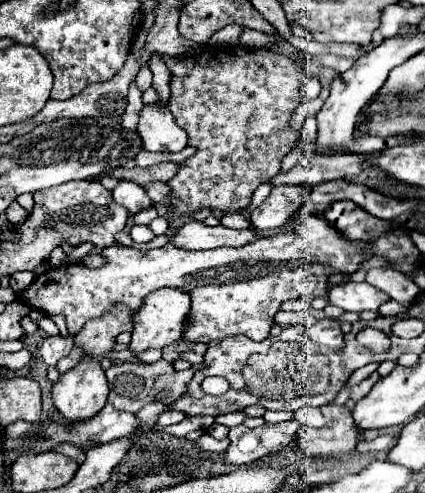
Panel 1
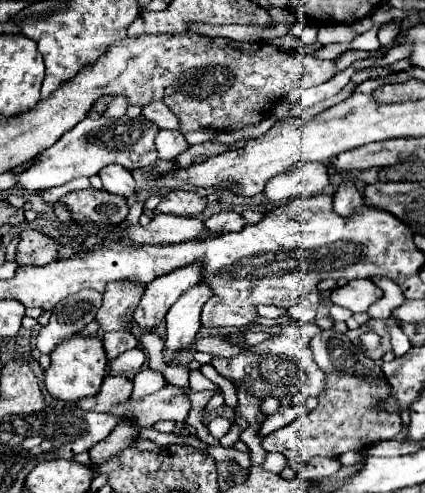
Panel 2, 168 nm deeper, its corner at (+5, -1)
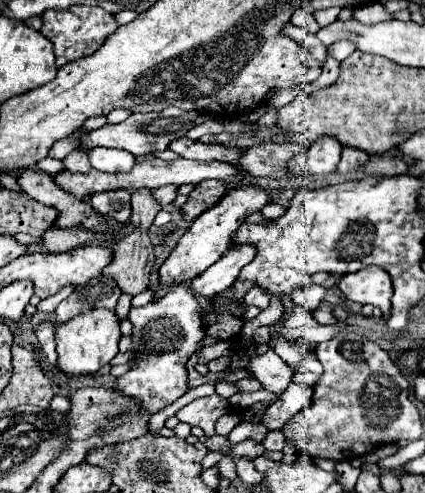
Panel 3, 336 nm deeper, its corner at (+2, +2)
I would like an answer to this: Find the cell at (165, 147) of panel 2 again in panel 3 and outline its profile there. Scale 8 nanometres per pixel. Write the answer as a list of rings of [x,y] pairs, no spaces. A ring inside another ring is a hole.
[[[187,137],[175,139],[169,145],[171,151],[175,151],[177,155],[185,157],[185,159],[197,159],[197,161],[229,161],[229,163],[237,163],[239,157],[239,149],[237,147],[225,147],[225,145],[217,145],[217,143],[203,143],[203,141],[191,141]]]

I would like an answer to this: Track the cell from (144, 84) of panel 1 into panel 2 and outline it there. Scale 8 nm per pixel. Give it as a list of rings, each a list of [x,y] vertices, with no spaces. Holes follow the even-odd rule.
[[[116,98],[116,100],[112,100],[108,106],[106,106],[106,110],[104,110],[104,116],[108,116],[108,118],[120,118],[120,116],[124,116],[126,114],[126,100],[124,98]]]

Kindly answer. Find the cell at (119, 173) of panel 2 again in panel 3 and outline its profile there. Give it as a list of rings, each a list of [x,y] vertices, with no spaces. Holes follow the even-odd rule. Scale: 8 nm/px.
[[[97,147],[89,153],[89,161],[93,169],[103,173],[127,173],[135,165],[135,157],[123,149],[105,149]]]

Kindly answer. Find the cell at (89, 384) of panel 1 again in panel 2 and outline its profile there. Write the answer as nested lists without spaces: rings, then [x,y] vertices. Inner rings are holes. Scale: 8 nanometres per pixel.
[[[80,332],[64,338],[50,354],[50,366],[44,372],[46,390],[64,402],[76,402],[84,396],[94,396],[100,390],[100,384],[106,376],[106,352],[98,336],[82,336]]]

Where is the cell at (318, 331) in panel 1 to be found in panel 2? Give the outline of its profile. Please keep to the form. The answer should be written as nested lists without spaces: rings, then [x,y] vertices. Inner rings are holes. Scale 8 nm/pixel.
[[[324,330],[312,340],[312,354],[326,374],[326,390],[318,396],[318,406],[302,414],[292,424],[262,438],[262,448],[286,456],[294,470],[300,470],[314,456],[340,456],[350,450],[364,450],[380,440],[392,440],[402,430],[400,412],[388,412],[382,404],[390,398],[390,384],[380,366],[364,352],[354,352],[350,340],[336,330]]]

